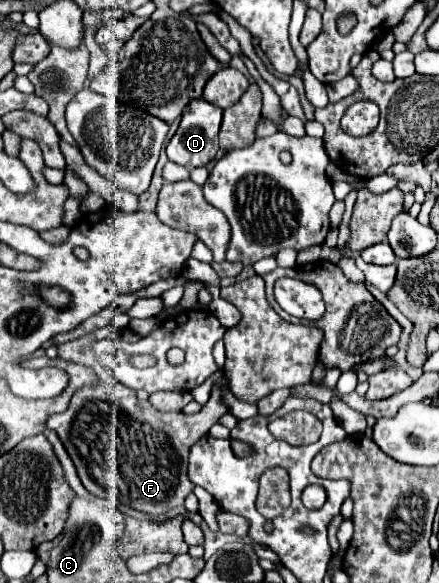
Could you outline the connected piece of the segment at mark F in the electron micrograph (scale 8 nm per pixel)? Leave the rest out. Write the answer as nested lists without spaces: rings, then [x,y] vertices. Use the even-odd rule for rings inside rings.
[[[109,324],[57,346],[59,358],[79,362],[81,366],[95,370],[95,374],[99,374],[99,382],[79,388],[73,394],[69,408],[61,414],[53,414],[47,420],[47,428],[59,434],[83,486],[91,494],[113,498],[115,492],[117,500],[125,506],[151,516],[169,514],[173,508],[183,508],[183,500],[193,492],[193,484],[187,480],[187,452],[227,412],[219,398],[219,388],[227,384],[227,378],[221,376],[215,382],[211,398],[199,414],[187,416],[183,412],[159,412],[149,402],[135,400],[133,390],[111,378],[111,374],[107,376],[107,372],[103,372],[99,366],[91,344],[101,338],[111,338],[113,334],[115,328]]]

